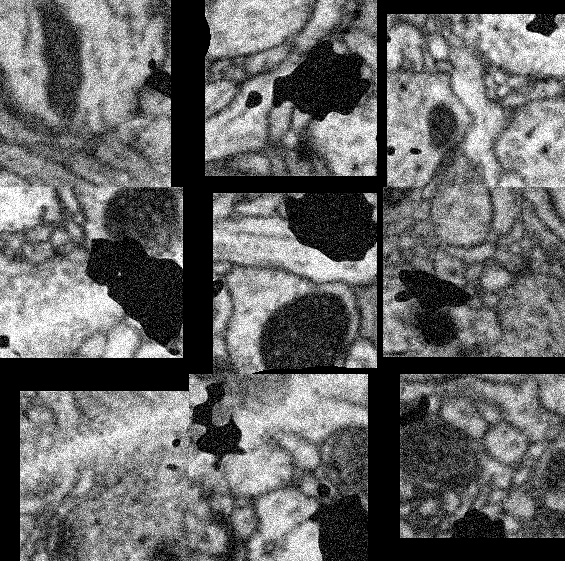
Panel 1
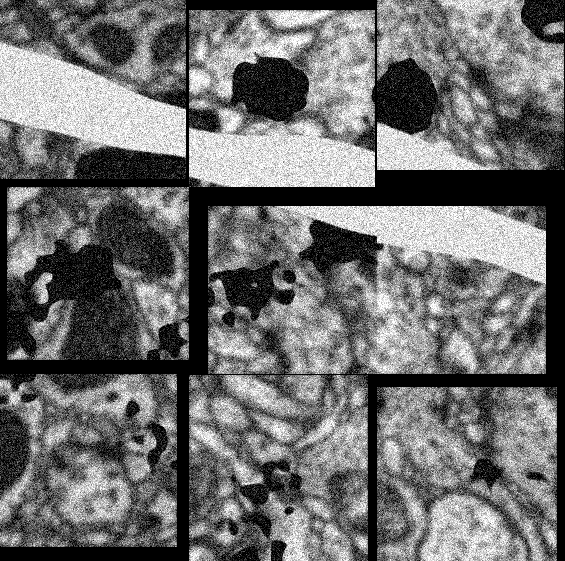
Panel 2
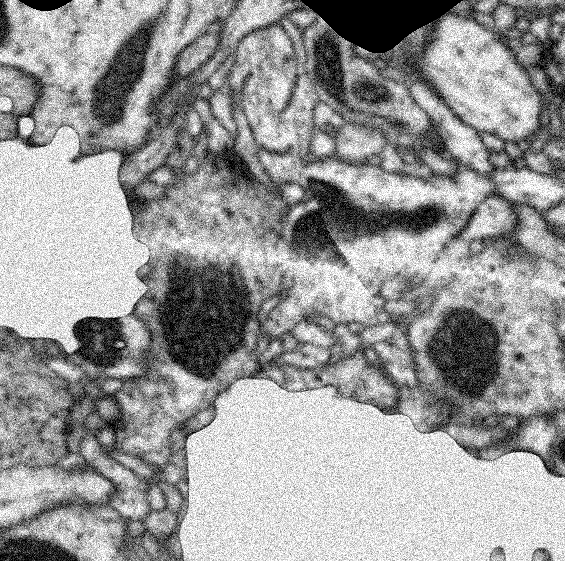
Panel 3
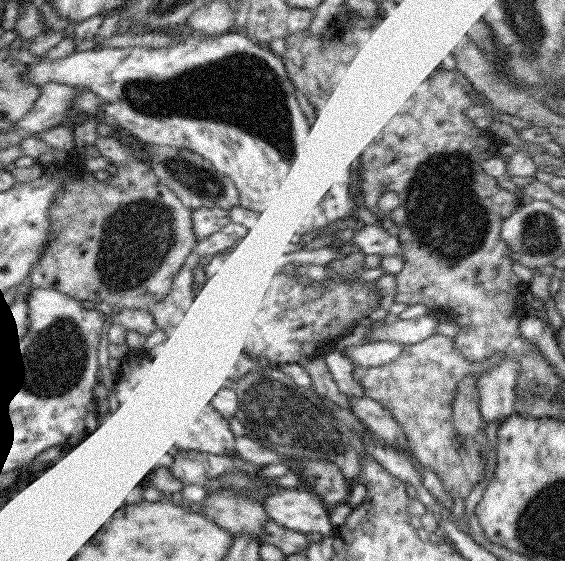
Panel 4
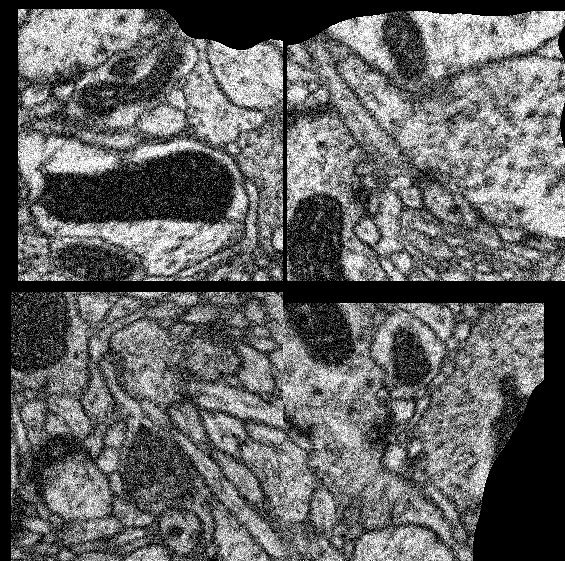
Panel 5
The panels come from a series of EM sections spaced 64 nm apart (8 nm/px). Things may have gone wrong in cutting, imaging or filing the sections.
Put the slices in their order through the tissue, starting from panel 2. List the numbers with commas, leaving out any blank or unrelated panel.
2, 5, 4, 3, 1

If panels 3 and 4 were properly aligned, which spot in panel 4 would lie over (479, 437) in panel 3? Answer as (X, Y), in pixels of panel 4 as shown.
(101, 318)

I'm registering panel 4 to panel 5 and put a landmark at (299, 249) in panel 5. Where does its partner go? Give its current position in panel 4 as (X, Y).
(421, 199)

